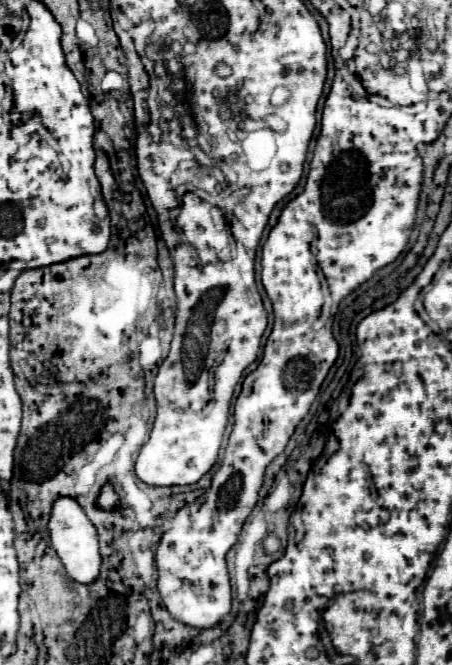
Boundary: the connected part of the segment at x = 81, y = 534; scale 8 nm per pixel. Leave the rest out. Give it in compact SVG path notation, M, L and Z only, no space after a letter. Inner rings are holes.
M59 498L53 504L51 520L49 520L49 532L51 532L51 544L57 550L67 574L81 582L91 584L99 576L101 556L99 556L99 542L97 542L97 530L85 516L83 508L73 498Z

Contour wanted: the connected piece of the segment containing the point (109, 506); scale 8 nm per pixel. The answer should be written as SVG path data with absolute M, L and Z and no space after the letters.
M105 484L105 486L103 486L103 490L101 490L99 498L97 498L97 504L99 504L101 508L105 508L105 510L113 510L113 508L117 508L117 504L119 504L119 496L115 494L115 490L113 490L111 484Z

